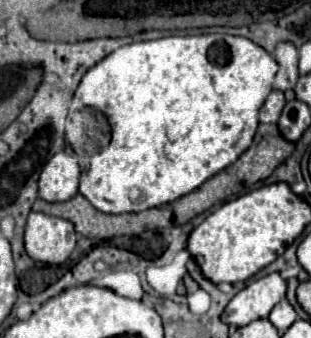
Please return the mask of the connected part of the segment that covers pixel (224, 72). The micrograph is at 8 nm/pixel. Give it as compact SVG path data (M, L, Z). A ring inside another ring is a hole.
M201 34L201 36L169 36L169 38L159 38L159 40L147 40L147 42L133 42L127 46L121 46L113 50L109 56L105 56L101 62L97 62L93 68L87 70L83 76L79 88L75 90L75 98L71 102L73 112L85 114L83 122L87 126L87 140L83 144L83 154L81 154L81 182L79 182L79 192L99 210L105 214L123 214L123 212L143 212L161 204L169 204L191 190L199 188L205 180L233 164L249 146L255 136L259 118L257 112L263 106L265 98L271 94L271 84L277 74L277 62L275 58L263 50L259 44L251 42L249 38L243 36L231 36L231 34Z

